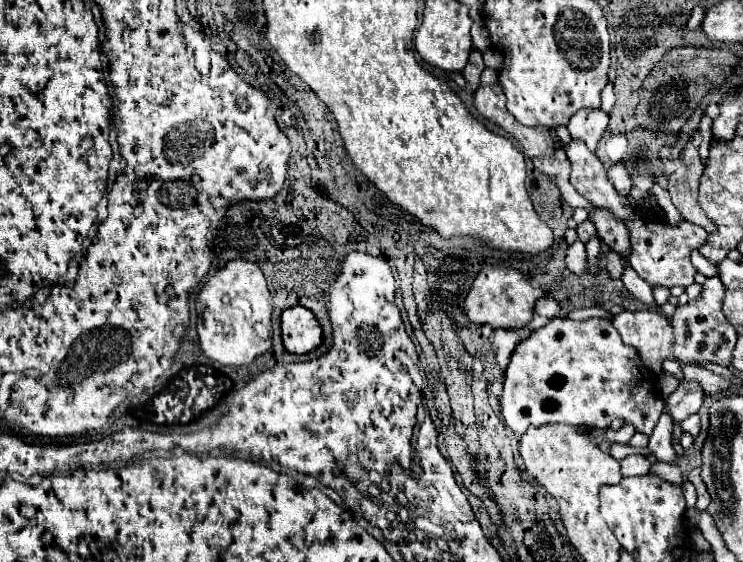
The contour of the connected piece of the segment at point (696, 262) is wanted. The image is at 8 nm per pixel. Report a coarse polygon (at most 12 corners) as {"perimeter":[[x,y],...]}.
{"perimeter":[[697,249],[691,253],[691,262],[707,278],[718,275],[717,268]]}

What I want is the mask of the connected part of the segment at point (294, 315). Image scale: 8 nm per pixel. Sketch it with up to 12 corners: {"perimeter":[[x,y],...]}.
{"perimeter":[[304,306],[282,312],[288,352],[308,354],[324,342],[316,316]]}

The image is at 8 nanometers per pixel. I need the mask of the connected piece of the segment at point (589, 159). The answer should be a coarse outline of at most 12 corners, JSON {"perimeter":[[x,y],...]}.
{"perimeter":[[584,140],[564,148],[570,184],[626,224],[634,210]]}

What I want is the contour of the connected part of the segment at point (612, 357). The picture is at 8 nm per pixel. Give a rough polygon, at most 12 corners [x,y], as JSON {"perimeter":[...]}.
{"perimeter":[[550,318],[518,342],[502,418],[516,434],[664,406],[610,320]]}

